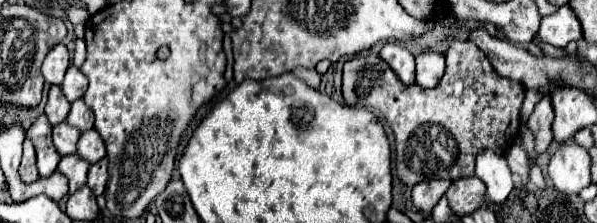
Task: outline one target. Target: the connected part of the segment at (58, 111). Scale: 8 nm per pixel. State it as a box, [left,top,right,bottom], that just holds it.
[45,85,71,125]

